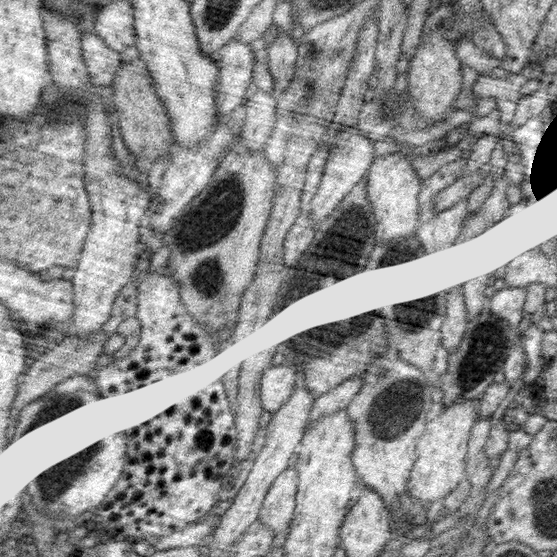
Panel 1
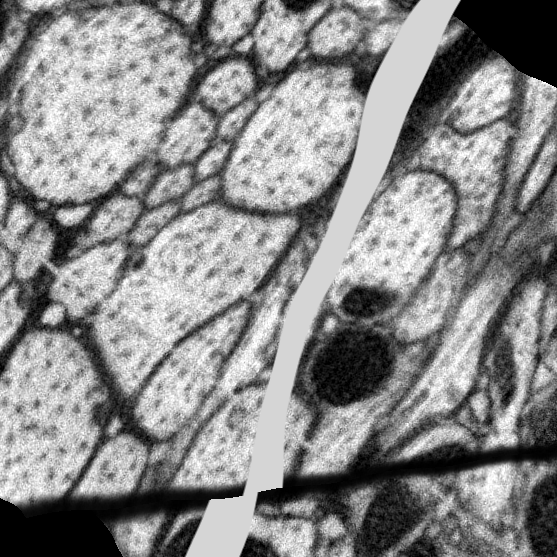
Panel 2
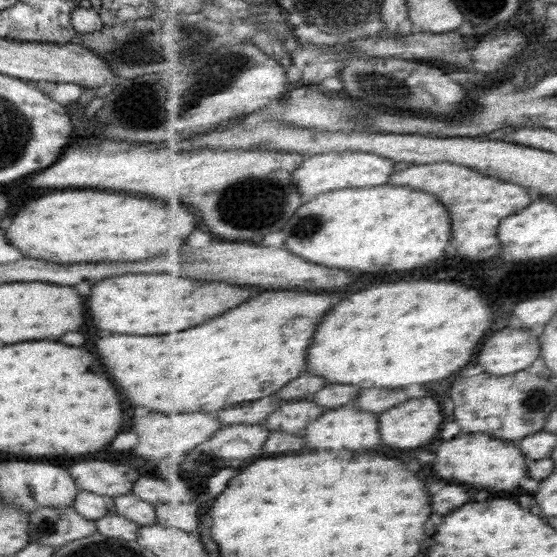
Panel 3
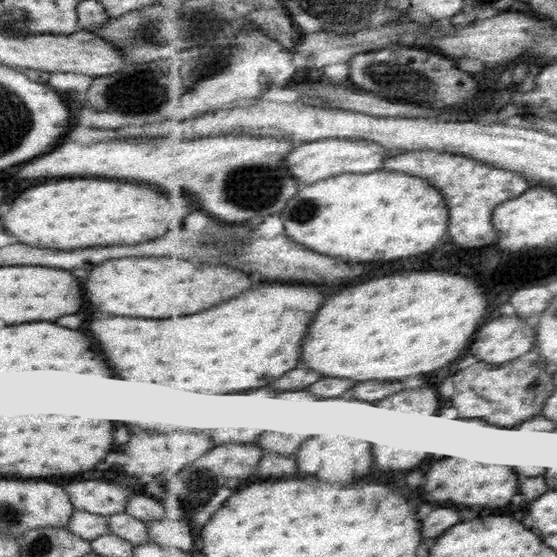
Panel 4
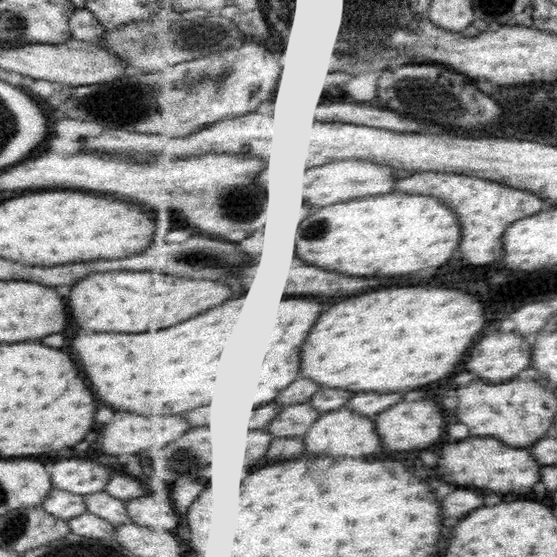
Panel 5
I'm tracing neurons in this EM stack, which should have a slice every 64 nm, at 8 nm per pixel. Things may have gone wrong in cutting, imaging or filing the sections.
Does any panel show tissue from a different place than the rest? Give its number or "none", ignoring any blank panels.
1

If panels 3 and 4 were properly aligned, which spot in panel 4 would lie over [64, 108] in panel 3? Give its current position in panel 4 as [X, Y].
[65, 97]

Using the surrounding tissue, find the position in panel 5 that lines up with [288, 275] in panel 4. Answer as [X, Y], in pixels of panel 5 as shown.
[298, 289]

